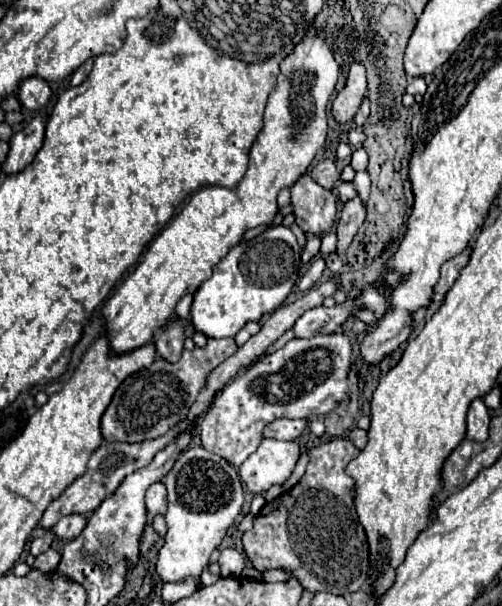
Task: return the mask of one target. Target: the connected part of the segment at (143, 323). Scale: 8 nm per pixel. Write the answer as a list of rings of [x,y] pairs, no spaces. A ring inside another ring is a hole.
[[[311,27],[311,33],[307,33],[295,49],[281,61],[279,65],[279,77],[277,87],[269,97],[267,109],[265,109],[265,125],[261,133],[257,135],[255,143],[249,151],[249,167],[241,183],[235,191],[231,189],[209,189],[201,187],[195,191],[189,199],[189,203],[181,209],[181,213],[157,235],[157,239],[149,245],[147,253],[143,255],[143,261],[137,265],[137,269],[123,281],[123,285],[115,291],[115,295],[107,301],[103,307],[103,315],[107,319],[107,337],[111,343],[111,349],[115,353],[127,353],[131,349],[137,349],[153,339],[155,331],[163,327],[171,317],[177,301],[185,293],[195,293],[203,281],[207,281],[213,273],[213,267],[229,253],[231,247],[235,247],[247,229],[267,225],[273,221],[277,213],[277,193],[283,187],[295,185],[295,181],[307,171],[317,151],[325,145],[327,139],[327,101],[335,89],[339,67],[333,59],[333,53],[327,45],[327,41],[321,37],[323,27]]]

